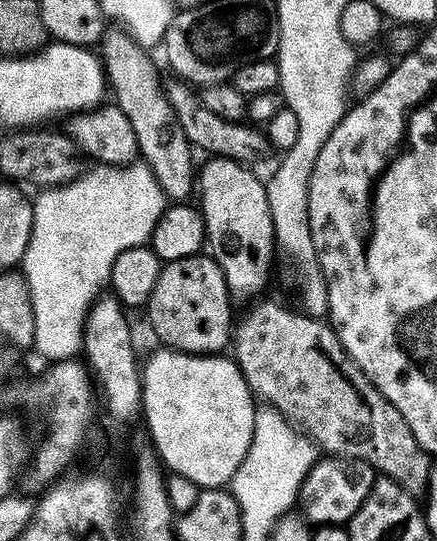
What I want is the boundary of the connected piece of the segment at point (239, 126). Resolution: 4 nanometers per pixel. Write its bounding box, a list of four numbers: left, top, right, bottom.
[164,79,274,167]

